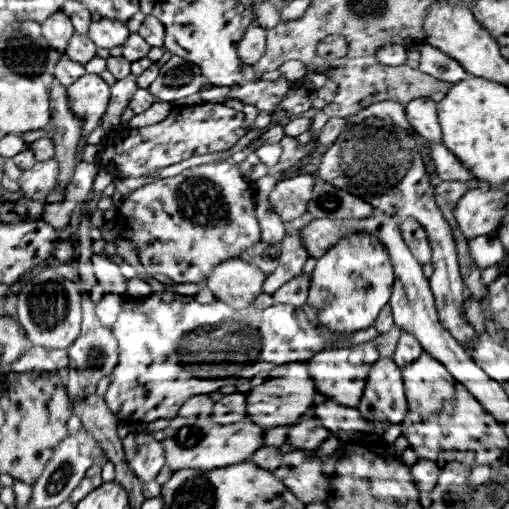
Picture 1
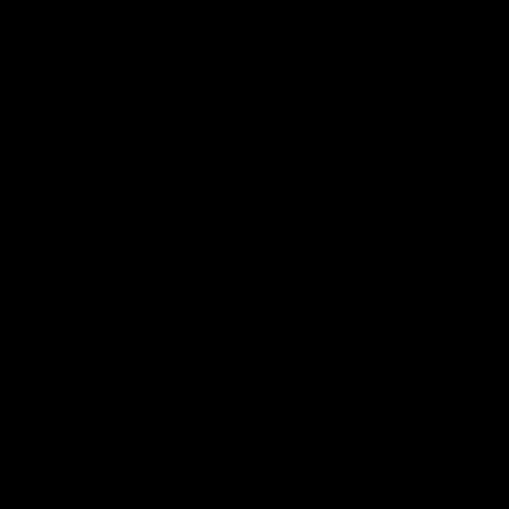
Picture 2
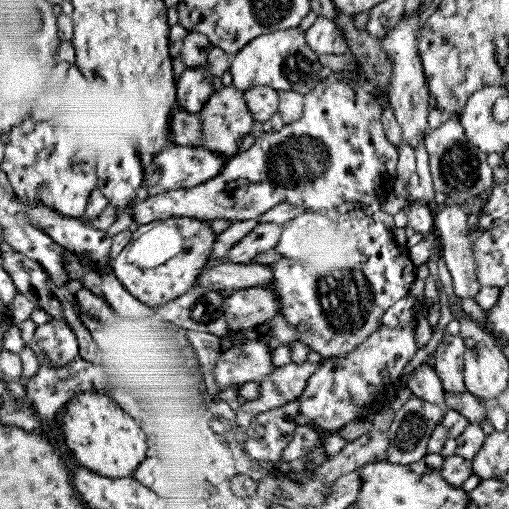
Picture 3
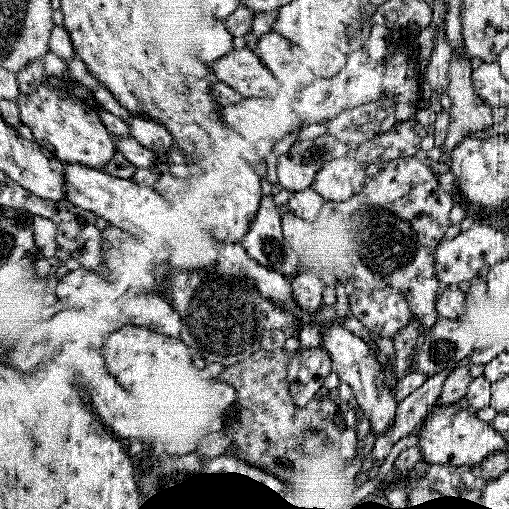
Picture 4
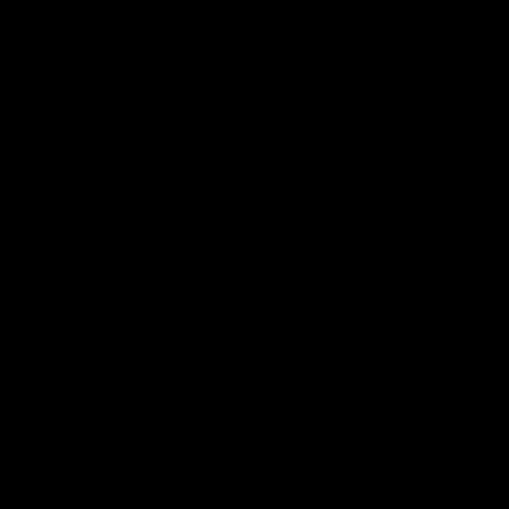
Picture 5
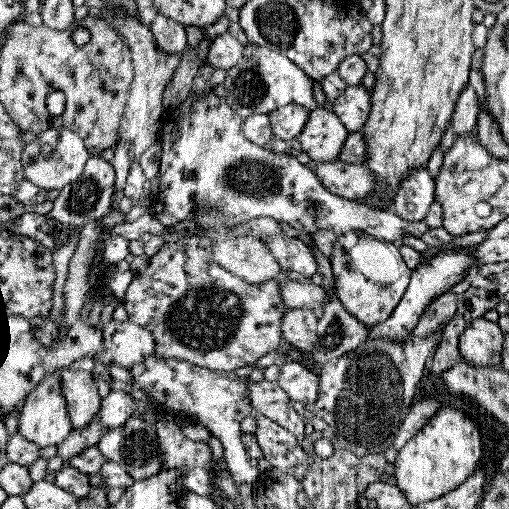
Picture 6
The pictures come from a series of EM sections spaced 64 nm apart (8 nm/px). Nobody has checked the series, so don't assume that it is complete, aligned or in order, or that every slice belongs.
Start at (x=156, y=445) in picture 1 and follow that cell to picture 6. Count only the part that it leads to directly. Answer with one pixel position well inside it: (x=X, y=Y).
(x=224, y=53)

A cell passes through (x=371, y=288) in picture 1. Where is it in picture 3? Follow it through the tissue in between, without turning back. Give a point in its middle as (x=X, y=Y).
(x=154, y=288)

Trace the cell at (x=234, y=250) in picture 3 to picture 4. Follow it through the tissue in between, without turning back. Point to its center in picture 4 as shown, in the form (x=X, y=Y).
(x=295, y=171)

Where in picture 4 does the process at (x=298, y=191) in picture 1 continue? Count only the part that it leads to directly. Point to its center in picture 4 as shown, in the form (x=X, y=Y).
(x=297, y=233)

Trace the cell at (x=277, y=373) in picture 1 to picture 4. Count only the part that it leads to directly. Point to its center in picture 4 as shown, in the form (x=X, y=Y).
(x=240, y=72)

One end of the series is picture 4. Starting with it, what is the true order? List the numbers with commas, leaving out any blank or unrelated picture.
4, 6, 3, 1

